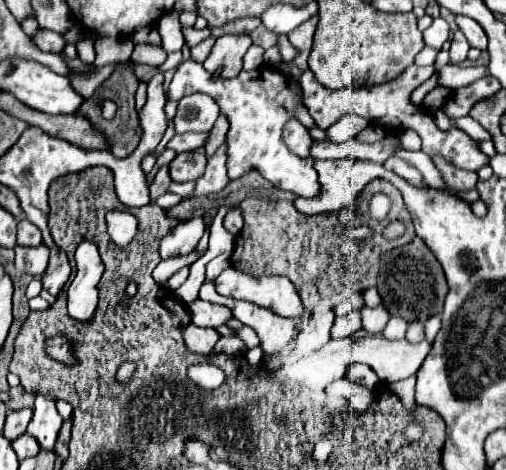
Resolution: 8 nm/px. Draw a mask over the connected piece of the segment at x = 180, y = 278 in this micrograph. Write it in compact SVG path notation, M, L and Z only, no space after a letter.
M190 266L179 269L179 271L177 271L177 273L175 273L175 275L173 275L173 277L171 277L167 283L165 283L165 287L169 287L171 291L175 291L175 289L177 289L177 287L179 287L179 285L181 285L181 283L183 283L183 281L188 278L189 273Z

